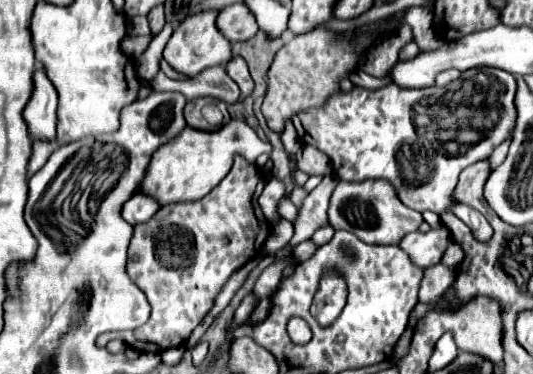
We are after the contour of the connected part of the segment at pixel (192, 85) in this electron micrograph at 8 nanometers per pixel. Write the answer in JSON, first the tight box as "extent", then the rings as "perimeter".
{"extent":[151,66,239,104],"perimeter":[[[215,66],[209,70],[203,70],[195,78],[187,80],[173,80],[167,78],[163,72],[155,76],[151,82],[153,90],[173,90],[181,92],[187,100],[195,100],[201,96],[211,96],[217,100],[223,100],[227,104],[235,104],[239,98],[239,86],[229,78],[225,66]]]}

